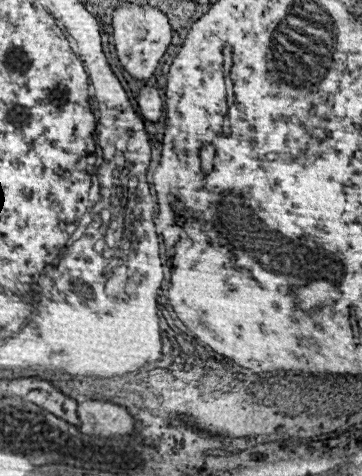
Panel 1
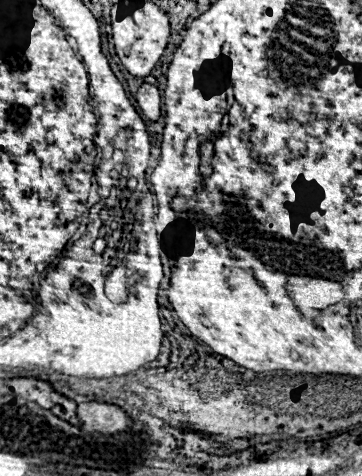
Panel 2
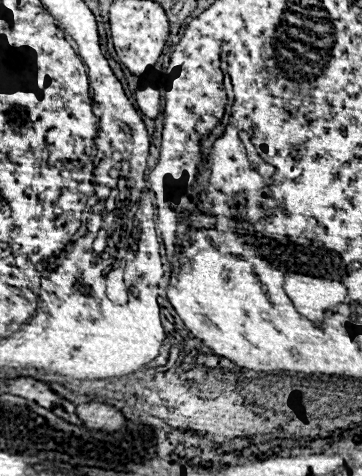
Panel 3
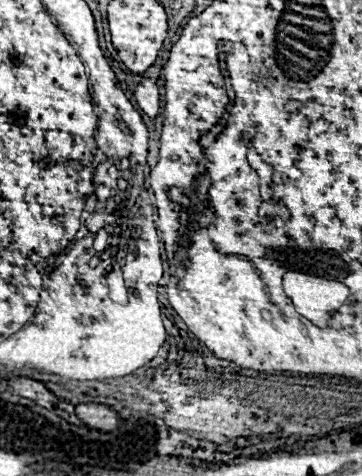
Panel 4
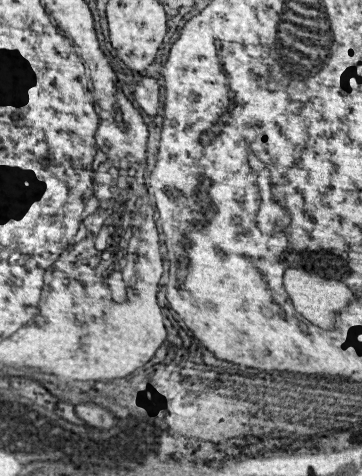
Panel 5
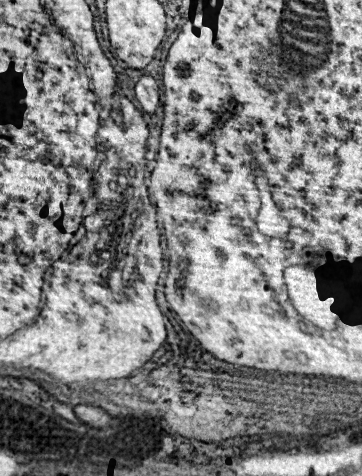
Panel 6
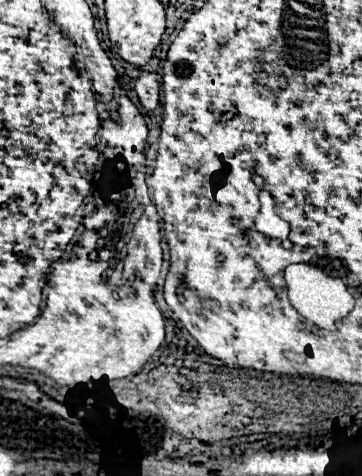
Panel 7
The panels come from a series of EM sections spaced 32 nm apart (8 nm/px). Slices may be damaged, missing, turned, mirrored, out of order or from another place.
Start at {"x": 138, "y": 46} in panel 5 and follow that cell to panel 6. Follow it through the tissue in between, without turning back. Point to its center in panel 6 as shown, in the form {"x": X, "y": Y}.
{"x": 136, "y": 21}

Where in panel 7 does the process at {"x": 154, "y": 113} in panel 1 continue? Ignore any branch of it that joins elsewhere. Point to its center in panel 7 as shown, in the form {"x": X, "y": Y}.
{"x": 147, "y": 87}

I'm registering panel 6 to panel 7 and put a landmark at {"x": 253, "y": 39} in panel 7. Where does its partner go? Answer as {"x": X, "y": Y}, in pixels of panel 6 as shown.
{"x": 253, "y": 39}

